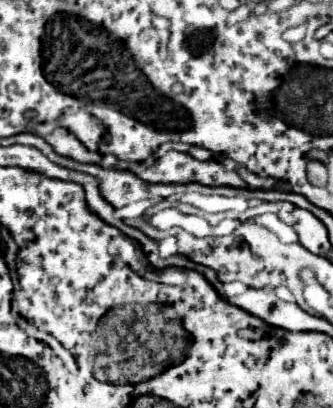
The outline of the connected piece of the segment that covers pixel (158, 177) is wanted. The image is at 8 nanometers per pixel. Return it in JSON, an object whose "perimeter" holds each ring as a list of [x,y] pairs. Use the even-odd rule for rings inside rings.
{"perimeter":[[[170,150],[162,158],[154,160],[154,164],[148,166],[146,170],[142,170],[138,176],[150,184],[200,182],[200,184],[208,184],[208,186],[246,186],[244,182],[240,182],[238,176],[230,182],[220,182],[218,176],[196,176],[196,158],[182,154],[182,152],[174,152],[174,150]]]}

